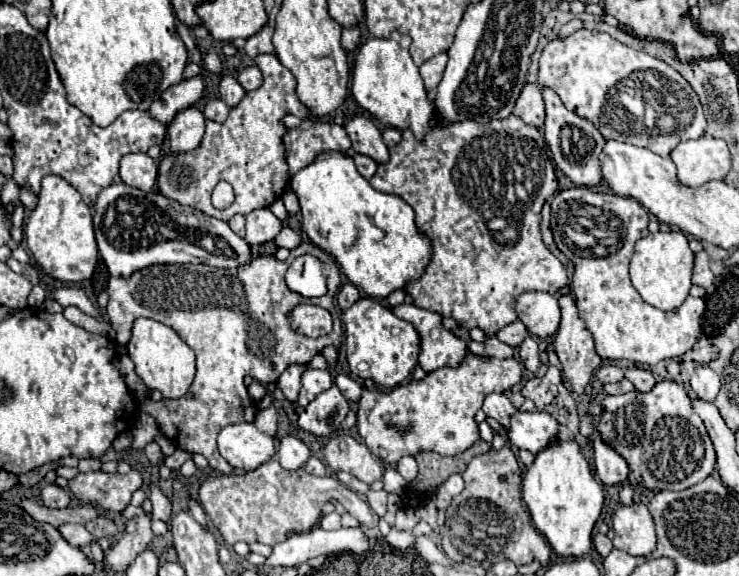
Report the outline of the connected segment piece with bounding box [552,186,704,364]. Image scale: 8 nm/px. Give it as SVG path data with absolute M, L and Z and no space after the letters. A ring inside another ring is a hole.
M574 186L570 190L562 190L552 198L552 232L558 248L574 262L576 272L572 278L572 294L576 296L576 306L580 310L580 316L586 322L586 328L594 336L596 352L604 360L628 360L628 362L640 362L640 364L658 364L666 358L676 358L686 354L703 334L700 321L704 314L704 298L688 296L686 302L672 312L658 310L650 304L646 304L640 294L634 290L630 276L628 276L628 264L634 252L634 242L638 238L648 236L648 214L646 210L634 200L634 198L622 198L612 192L590 192L584 186ZM576 220L594 220L594 224L610 224L608 228L602 226L600 230L608 230L598 238L598 248L594 250L572 250L568 246L568 236L564 234L564 226L578 226Z

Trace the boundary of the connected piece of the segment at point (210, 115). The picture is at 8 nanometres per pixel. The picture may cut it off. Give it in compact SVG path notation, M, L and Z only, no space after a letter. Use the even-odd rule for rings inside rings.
M220 98L210 100L210 102L206 104L206 108L204 108L204 116L206 116L208 120L214 120L214 122L224 122L224 120L228 118L228 112L230 112L230 108L228 108Z

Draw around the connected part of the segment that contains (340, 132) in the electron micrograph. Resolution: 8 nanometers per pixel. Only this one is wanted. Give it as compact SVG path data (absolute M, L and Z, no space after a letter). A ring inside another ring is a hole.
M306 118L300 128L288 130L284 136L286 162L290 176L306 168L318 156L318 150L348 150L350 138L346 130L334 122Z

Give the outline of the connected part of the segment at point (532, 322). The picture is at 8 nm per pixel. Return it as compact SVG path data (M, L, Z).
M526 292L516 300L516 314L532 336L546 338L560 326L558 300L546 292Z

